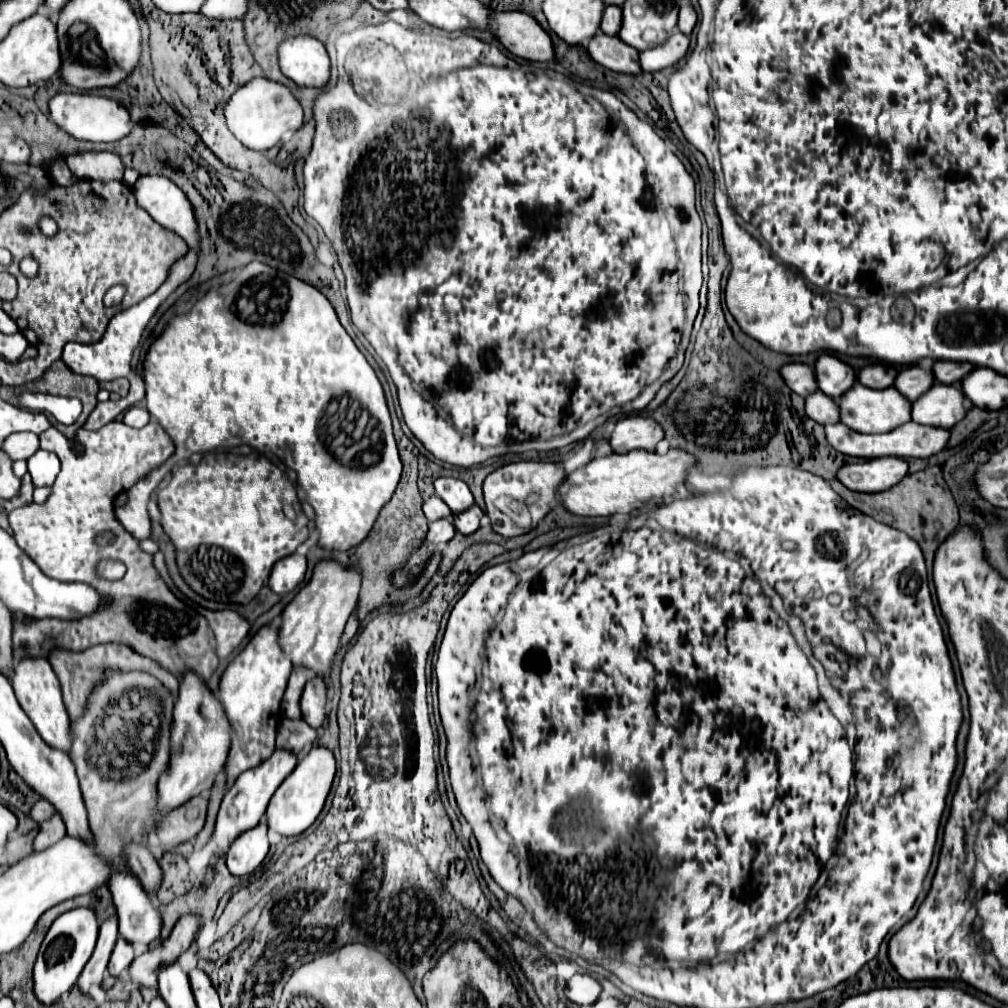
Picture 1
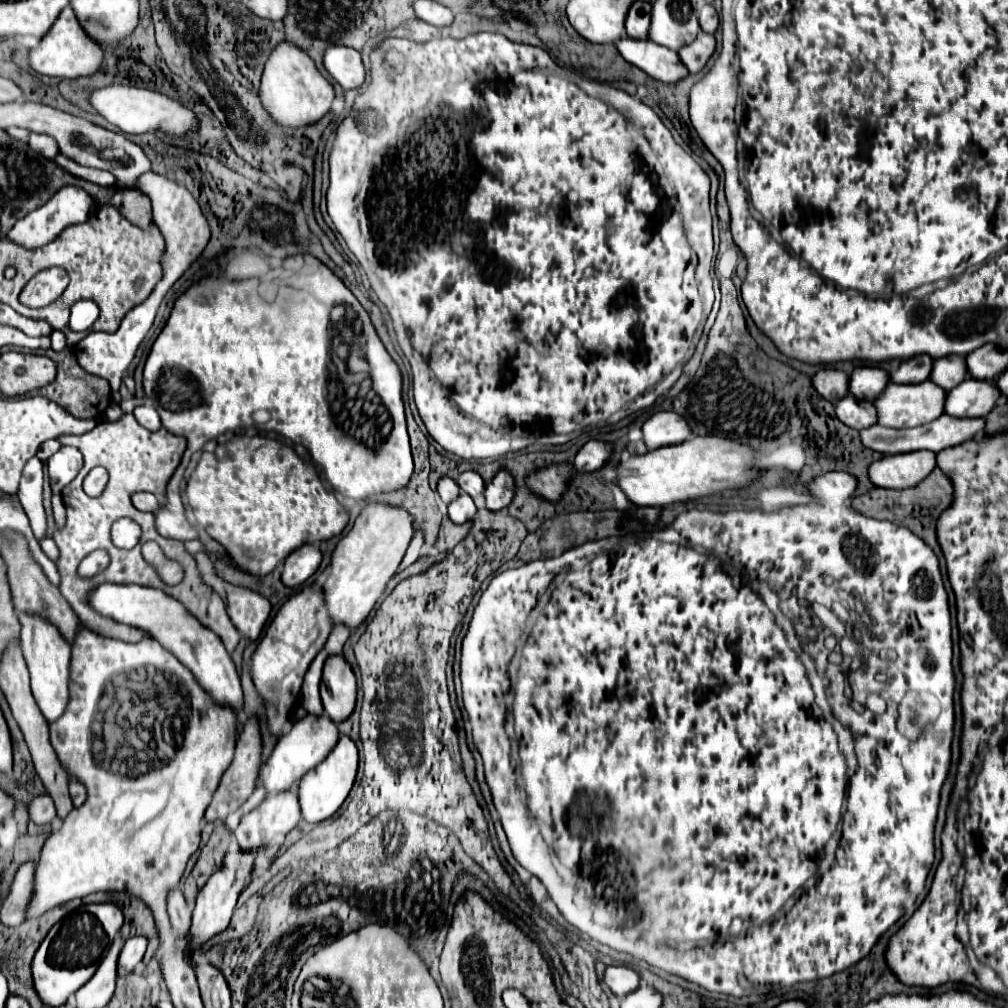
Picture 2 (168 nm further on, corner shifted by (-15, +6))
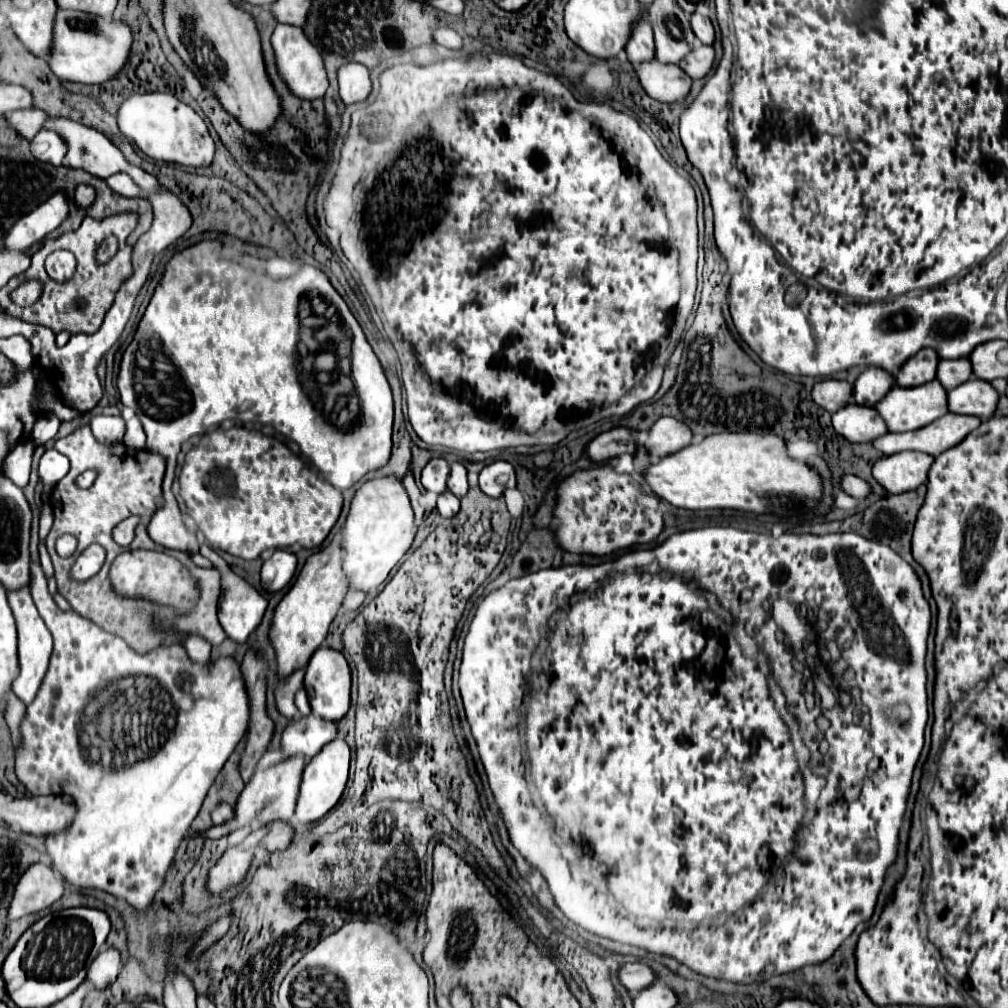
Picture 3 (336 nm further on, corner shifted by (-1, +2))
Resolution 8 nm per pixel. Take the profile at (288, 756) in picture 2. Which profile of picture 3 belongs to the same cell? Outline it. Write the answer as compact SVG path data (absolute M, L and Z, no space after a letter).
M316 715L300 717L298 721L290 723L282 735L282 753L284 757L304 755L312 759L320 749L336 739L338 727L332 721L322 721Z

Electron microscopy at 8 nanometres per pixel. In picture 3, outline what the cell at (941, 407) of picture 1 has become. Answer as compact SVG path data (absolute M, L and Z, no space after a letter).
M976 377L948 391L948 407L952 413L990 419L996 411L996 405L998 405L998 391L988 381Z

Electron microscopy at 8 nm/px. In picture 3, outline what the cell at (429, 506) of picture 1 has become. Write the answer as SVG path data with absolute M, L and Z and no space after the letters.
M430 459L430 463L422 469L422 485L428 491L434 493L444 493L446 491L446 481L448 481L450 465L446 459Z

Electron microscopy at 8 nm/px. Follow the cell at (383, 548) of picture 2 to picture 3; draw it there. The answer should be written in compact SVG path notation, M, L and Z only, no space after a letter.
M394 475L366 481L354 495L344 525L344 571L352 589L374 591L410 549L416 537L414 511L402 481Z

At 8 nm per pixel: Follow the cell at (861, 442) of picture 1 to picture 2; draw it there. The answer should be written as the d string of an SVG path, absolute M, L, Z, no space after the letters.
M940 415L932 423L926 423L922 427L914 427L914 429L890 429L890 427L872 425L872 427L866 427L860 431L860 441L864 441L864 445L868 445L868 449L878 451L882 455L920 451L920 449L938 453L946 447L954 447L954 445L960 445L964 441L970 441L976 435L980 435L982 431L984 431L984 419L956 419L950 415Z

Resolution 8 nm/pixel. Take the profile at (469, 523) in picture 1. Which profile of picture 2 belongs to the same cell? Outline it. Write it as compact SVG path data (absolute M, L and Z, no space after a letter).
M500 471L488 485L486 485L486 507L490 511L502 511L512 501L512 477L508 471Z

